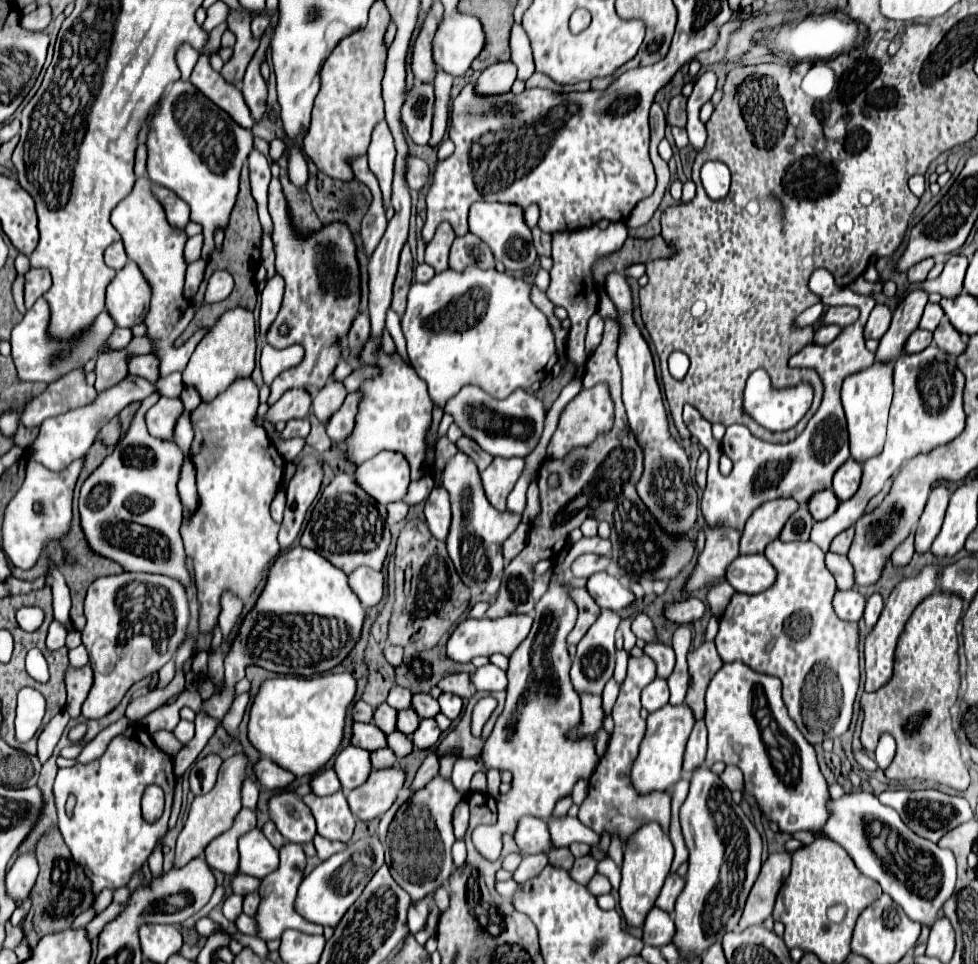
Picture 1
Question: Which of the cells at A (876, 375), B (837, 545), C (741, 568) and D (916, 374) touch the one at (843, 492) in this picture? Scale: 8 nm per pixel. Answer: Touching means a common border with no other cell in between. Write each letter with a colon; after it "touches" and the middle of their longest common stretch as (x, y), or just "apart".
A: touches (855, 460)
B: apart
C: apart
D: touches (858, 487)

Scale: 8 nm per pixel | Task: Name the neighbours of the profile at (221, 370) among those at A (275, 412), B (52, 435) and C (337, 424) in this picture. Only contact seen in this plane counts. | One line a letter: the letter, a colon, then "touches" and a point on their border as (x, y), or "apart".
A: apart
B: touches (182, 378)
C: apart

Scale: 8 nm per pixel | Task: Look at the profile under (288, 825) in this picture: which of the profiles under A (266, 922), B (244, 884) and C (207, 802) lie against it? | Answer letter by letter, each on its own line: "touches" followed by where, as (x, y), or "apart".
A: touches (294, 842)
B: apart
C: apart

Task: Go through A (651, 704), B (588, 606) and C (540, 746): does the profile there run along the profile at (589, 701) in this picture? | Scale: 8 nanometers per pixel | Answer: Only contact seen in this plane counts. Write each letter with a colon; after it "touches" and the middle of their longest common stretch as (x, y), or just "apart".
A: apart
B: apart
C: touches (578, 725)

